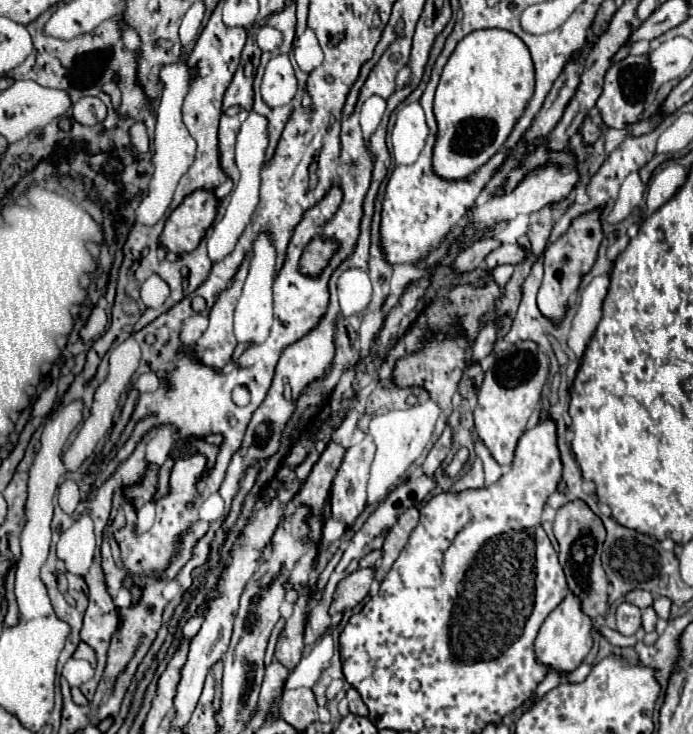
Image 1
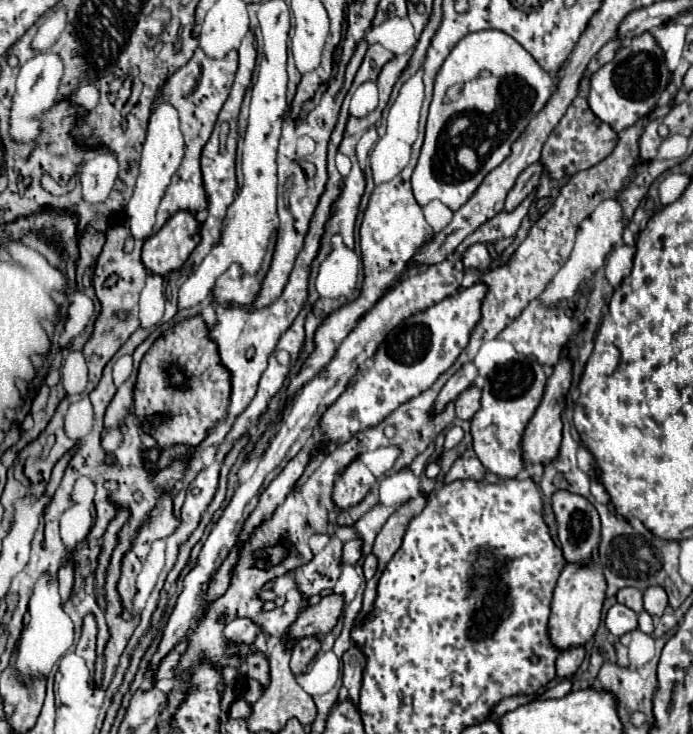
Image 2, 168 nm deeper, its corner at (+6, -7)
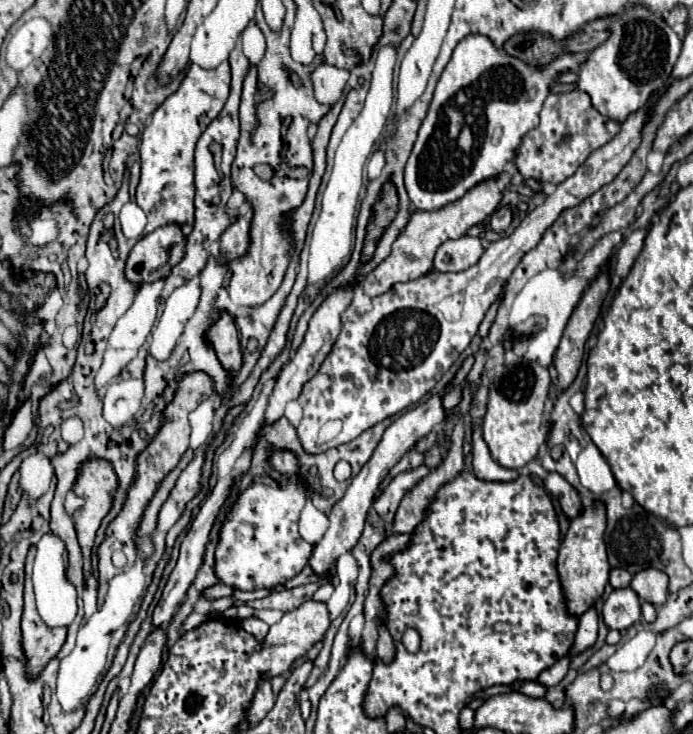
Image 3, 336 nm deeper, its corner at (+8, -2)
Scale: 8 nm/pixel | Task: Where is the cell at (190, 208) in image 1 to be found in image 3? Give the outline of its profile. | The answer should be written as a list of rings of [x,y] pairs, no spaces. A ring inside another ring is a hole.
[[[163,225],[131,249],[125,275],[133,283],[149,283],[169,275],[185,257],[185,235],[179,225]]]

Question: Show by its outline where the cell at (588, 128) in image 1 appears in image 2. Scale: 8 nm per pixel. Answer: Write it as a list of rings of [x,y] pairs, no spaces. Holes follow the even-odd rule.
[[[577,96],[571,106],[567,108],[565,116],[559,120],[559,124],[553,128],[551,136],[547,138],[547,142],[543,144],[543,150],[541,150],[541,166],[543,170],[547,172],[547,176],[551,180],[561,180],[565,176],[573,176],[581,170],[587,170],[591,166],[595,166],[597,162],[601,162],[603,158],[607,158],[613,148],[617,144],[617,132],[601,122],[589,108],[587,100]]]

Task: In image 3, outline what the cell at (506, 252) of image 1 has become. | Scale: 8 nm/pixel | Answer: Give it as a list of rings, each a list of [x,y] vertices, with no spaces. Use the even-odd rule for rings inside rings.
[[[459,237],[455,241],[447,241],[437,249],[433,269],[435,271],[449,271],[449,273],[461,273],[463,269],[469,269],[479,261],[485,247],[479,237]]]

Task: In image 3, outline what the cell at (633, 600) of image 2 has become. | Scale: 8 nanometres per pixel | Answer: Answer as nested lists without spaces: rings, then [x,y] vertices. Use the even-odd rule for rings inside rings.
[[[613,569],[609,575],[609,583],[613,589],[625,589],[631,585],[631,575],[625,569]]]

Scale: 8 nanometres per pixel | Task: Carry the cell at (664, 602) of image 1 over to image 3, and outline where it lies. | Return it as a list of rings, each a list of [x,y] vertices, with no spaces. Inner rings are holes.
[[[645,569],[633,577],[631,589],[639,599],[651,605],[663,605],[667,599],[667,575],[657,569]]]

